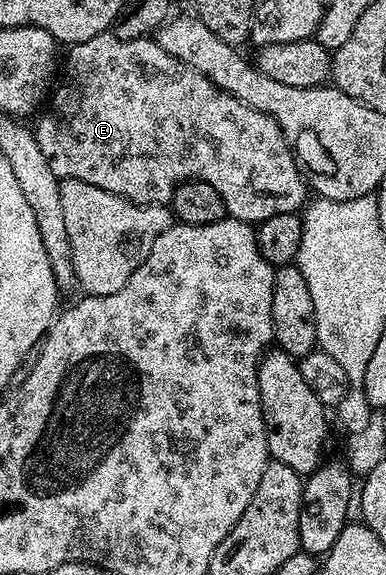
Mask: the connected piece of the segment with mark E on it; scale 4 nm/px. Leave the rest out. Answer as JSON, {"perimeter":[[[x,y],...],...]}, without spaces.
{"perimeter":[[[109,32],[94,36],[85,42],[77,42],[69,50],[72,51],[69,52],[68,59],[66,57],[63,59],[58,85],[51,91],[50,101],[46,106],[48,111],[37,120],[36,126],[34,125],[38,148],[42,148],[42,156],[46,156],[46,164],[50,164],[50,169],[56,178],[61,180],[73,178],[82,180],[86,184],[94,184],[94,188],[102,188],[114,196],[139,206],[168,206],[172,200],[172,193],[181,182],[205,182],[210,184],[210,188],[214,188],[214,192],[218,192],[218,196],[222,196],[224,213],[227,217],[253,224],[258,224],[270,216],[278,216],[282,212],[295,214],[305,205],[309,197],[307,194],[310,194],[310,187],[297,163],[296,155],[292,152],[292,147],[284,139],[282,128],[269,114],[263,114],[242,104],[242,100],[218,88],[209,78],[202,76],[202,72],[170,56],[151,37],[122,40],[118,35]]]}

